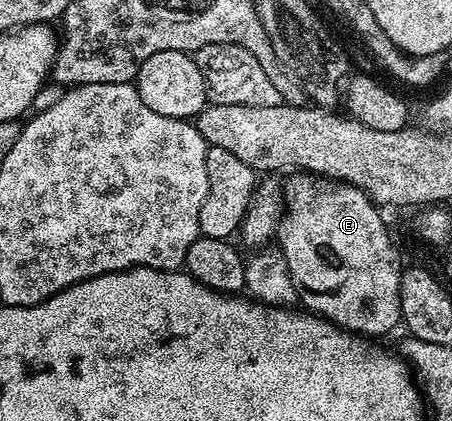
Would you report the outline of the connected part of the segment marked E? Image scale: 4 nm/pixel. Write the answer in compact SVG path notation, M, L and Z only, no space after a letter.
M313 175L290 177L293 178L286 183L285 189L283 185L285 214L277 226L275 241L291 271L291 279L300 290L300 304L340 329L381 339L384 333L402 324L399 283L403 268L401 257L393 246L393 237L381 218L382 210L361 189L343 181L318 179Z

